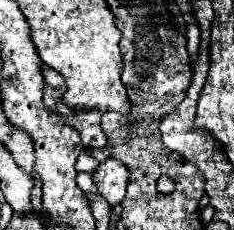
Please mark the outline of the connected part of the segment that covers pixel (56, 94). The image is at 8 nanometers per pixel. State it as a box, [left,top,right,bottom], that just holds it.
[43,86,65,112]

